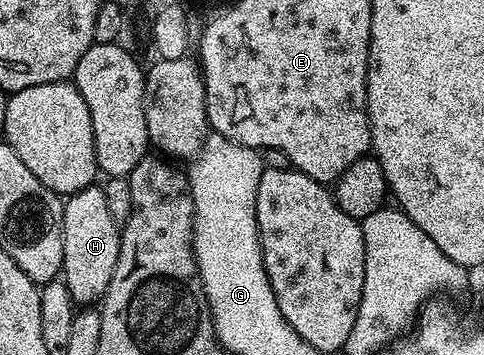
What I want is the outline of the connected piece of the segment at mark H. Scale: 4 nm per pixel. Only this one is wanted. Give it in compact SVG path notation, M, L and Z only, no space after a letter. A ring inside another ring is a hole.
M93 184L77 194L67 195L62 224L62 280L70 290L73 302L96 304L103 299L118 264L120 231L114 216L110 216L110 208L106 208L106 196L99 185Z

